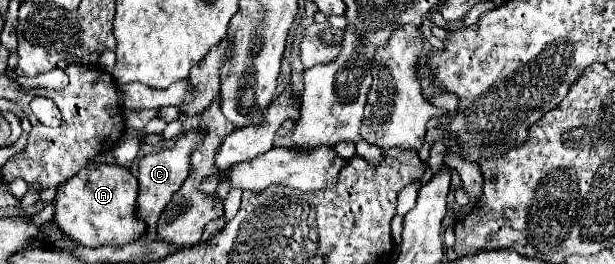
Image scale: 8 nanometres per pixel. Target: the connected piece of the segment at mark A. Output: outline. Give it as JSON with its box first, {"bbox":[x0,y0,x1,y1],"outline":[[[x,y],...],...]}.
{"bbox":[55,162,147,248],"outline":[[[89,162],[81,172],[73,178],[69,178],[55,196],[55,224],[75,242],[99,248],[99,246],[125,246],[129,242],[135,242],[145,234],[147,226],[141,218],[137,218],[137,178],[123,166],[117,164],[101,164],[101,162]]]}

